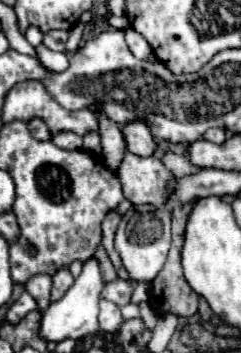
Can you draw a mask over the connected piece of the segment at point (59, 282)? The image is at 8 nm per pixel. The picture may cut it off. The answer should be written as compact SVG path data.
M67 267L59 269L55 275L53 275L53 289L51 289L51 301L57 301L65 295L65 291L73 285L73 275L69 273Z

